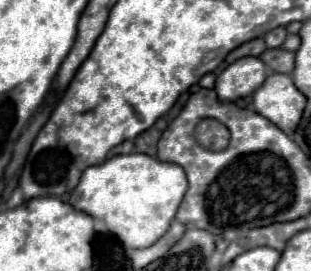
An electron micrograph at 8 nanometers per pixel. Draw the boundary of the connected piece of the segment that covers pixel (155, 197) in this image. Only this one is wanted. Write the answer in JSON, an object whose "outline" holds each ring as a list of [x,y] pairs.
{"outline":[[[144,153],[116,155],[100,165],[88,167],[78,187],[70,193],[68,203],[106,223],[126,249],[154,245],[170,227],[178,205],[186,193],[186,175],[180,165],[166,165]]]}

